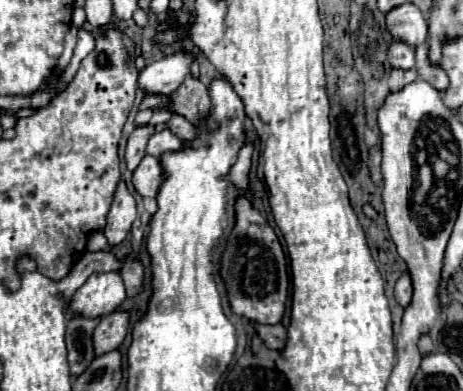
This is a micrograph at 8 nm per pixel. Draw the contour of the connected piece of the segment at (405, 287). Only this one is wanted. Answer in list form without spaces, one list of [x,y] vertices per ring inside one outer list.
[[[403,274],[403,276],[397,280],[397,284],[395,284],[395,300],[397,300],[403,308],[407,308],[409,302],[411,302],[411,292],[413,292],[411,278],[409,278],[409,274]]]

